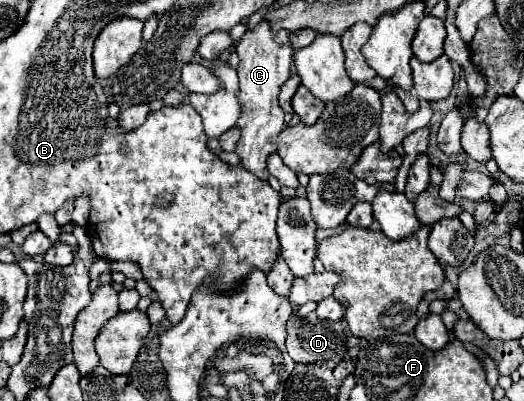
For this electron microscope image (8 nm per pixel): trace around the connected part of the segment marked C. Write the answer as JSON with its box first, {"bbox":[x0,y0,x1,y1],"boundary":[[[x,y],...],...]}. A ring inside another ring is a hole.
{"bbox":[235,20,293,180],"boundary":[[[261,20],[255,30],[247,30],[239,40],[235,52],[239,54],[239,100],[241,100],[241,118],[237,128],[241,130],[241,140],[237,142],[235,152],[241,158],[241,166],[255,174],[259,180],[267,180],[267,158],[277,150],[275,138],[283,130],[283,110],[279,106],[281,84],[291,74],[293,50],[289,46],[289,32],[271,32],[269,22]]]}

